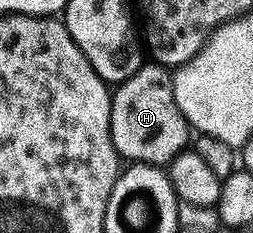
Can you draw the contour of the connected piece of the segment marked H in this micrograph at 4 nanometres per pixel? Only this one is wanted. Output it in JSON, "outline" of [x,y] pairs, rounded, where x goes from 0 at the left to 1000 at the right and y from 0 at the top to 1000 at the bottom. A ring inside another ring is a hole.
{"outline":[[[565,275],[447,412],[443,597],[470,678],[530,708],[569,700],[648,725],[747,635],[759,549],[696,446],[688,326],[668,292]]]}

